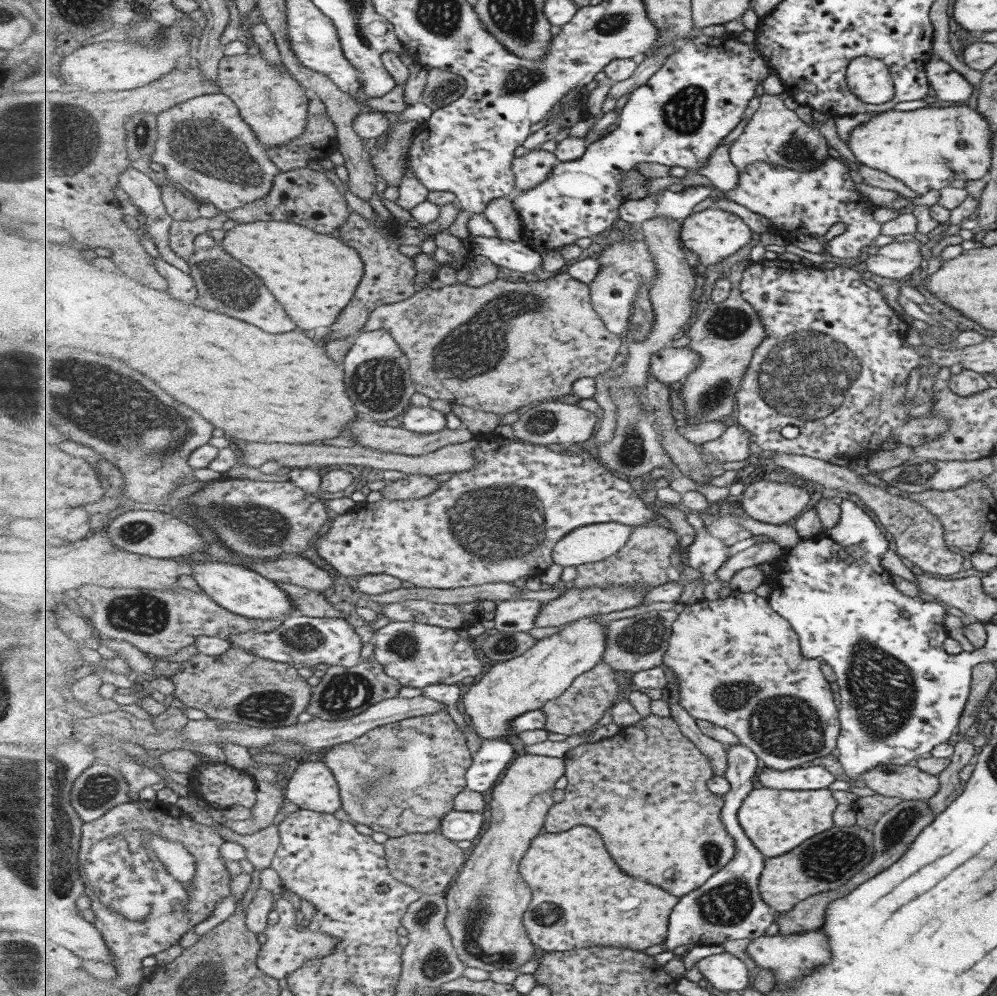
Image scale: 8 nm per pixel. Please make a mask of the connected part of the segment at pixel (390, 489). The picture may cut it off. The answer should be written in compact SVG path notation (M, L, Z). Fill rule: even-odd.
M406 474L401 480L387 483L381 495L391 500L418 499L437 493L441 486L442 483L433 475Z

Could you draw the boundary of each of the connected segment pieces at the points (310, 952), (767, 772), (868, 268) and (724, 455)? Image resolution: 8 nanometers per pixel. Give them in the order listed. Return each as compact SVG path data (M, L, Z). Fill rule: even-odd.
M287 898L277 900L274 910L280 912L281 920L275 926L269 925L265 930L267 940L258 958L258 967L269 973L271 977L278 980L287 980L291 973L294 973L297 969L302 969L307 962L330 955L337 949L339 938L329 936L329 934L321 934L321 932L311 930L311 928L304 928L295 924L299 909Z
M821 765L794 768L780 771L765 767L757 776L765 788L777 790L819 790L827 788L833 782L833 776L821 768Z
M915 240L881 246L874 256L863 256L861 267L870 277L881 282L896 281L911 275L923 260L918 243Z
M730 421L721 437L700 445L703 461L714 466L726 461L751 460L751 441L756 441L756 437L745 426Z

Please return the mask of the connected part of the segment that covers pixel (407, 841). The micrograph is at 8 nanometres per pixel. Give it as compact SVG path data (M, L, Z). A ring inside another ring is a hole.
M413 833L390 837L384 845L391 874L399 881L414 886L423 895L446 893L467 862L465 852L455 843L443 833Z

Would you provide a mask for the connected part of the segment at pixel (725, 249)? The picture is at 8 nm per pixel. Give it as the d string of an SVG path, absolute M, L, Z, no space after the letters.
M710 206L699 213L694 213L681 224L681 241L685 245L685 249L689 252L696 253L698 260L696 268L703 270L705 267L717 262L725 260L728 256L739 252L741 248L747 246L753 240L753 230L745 224L743 218L739 218L733 212L725 212L725 210L715 209Z

